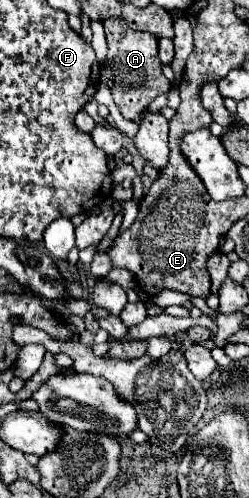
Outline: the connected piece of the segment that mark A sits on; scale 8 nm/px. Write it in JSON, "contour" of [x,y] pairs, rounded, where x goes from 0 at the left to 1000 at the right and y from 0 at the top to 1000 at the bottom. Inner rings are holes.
{"contour":[[[434,36],[410,44],[426,60],[434,112],[402,161],[442,173],[458,205],[498,237],[546,241],[554,229],[635,193],[683,181],[683,165],[651,149],[651,129],[635,116],[635,76],[602,64],[546,64],[506,52],[482,36]]]}

